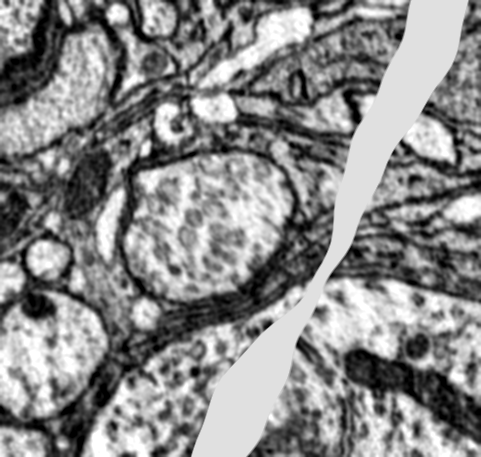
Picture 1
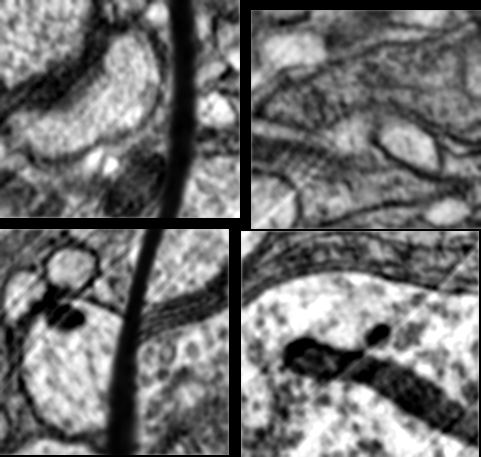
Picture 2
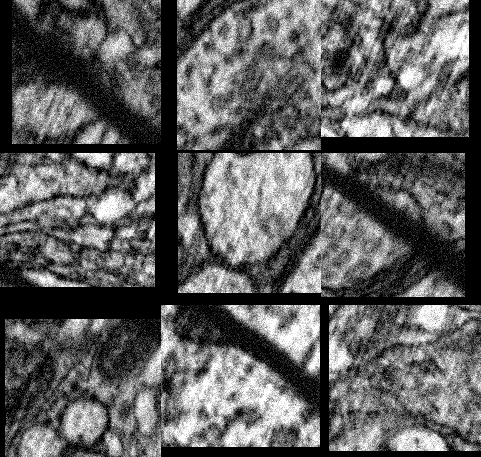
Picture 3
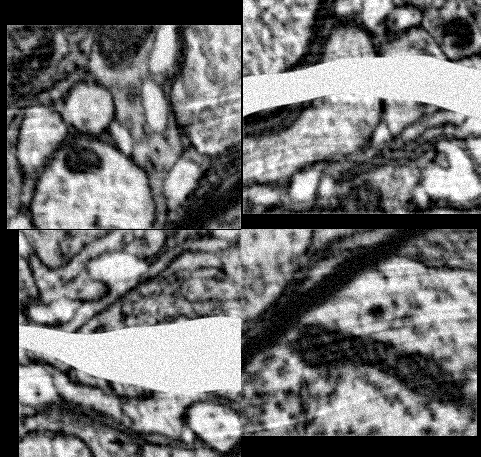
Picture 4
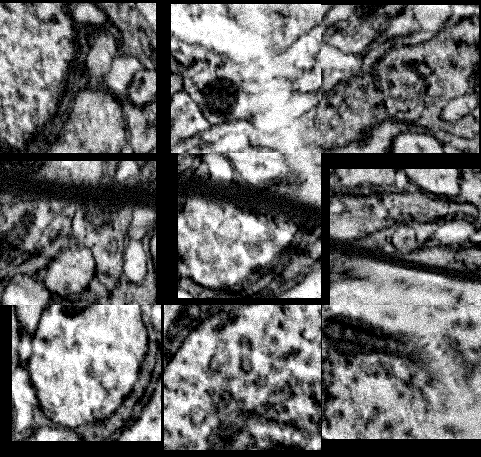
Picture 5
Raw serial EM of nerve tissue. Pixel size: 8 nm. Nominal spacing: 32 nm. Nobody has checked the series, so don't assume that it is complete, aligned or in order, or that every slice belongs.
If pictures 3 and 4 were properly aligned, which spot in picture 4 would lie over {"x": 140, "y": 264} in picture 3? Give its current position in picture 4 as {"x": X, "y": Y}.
{"x": 464, "y": 239}

